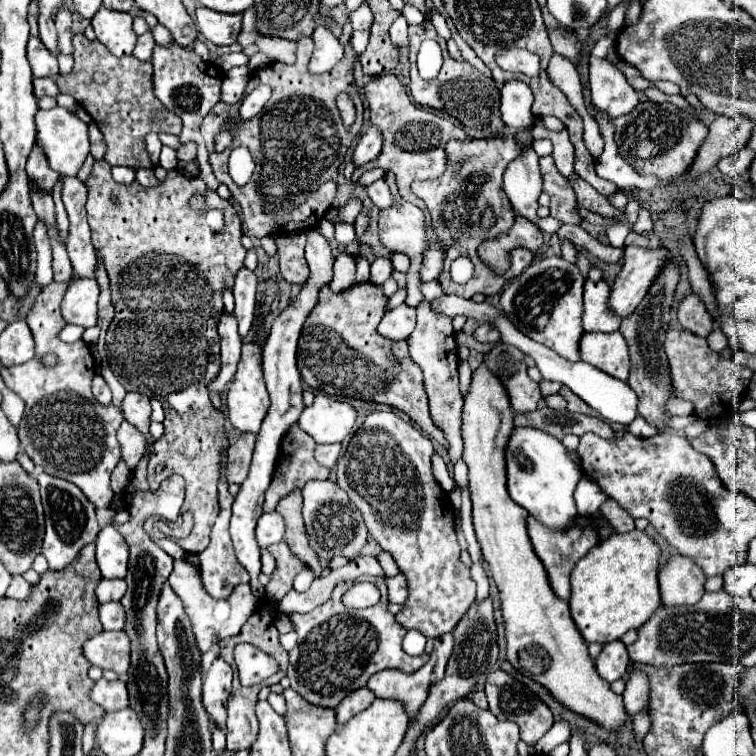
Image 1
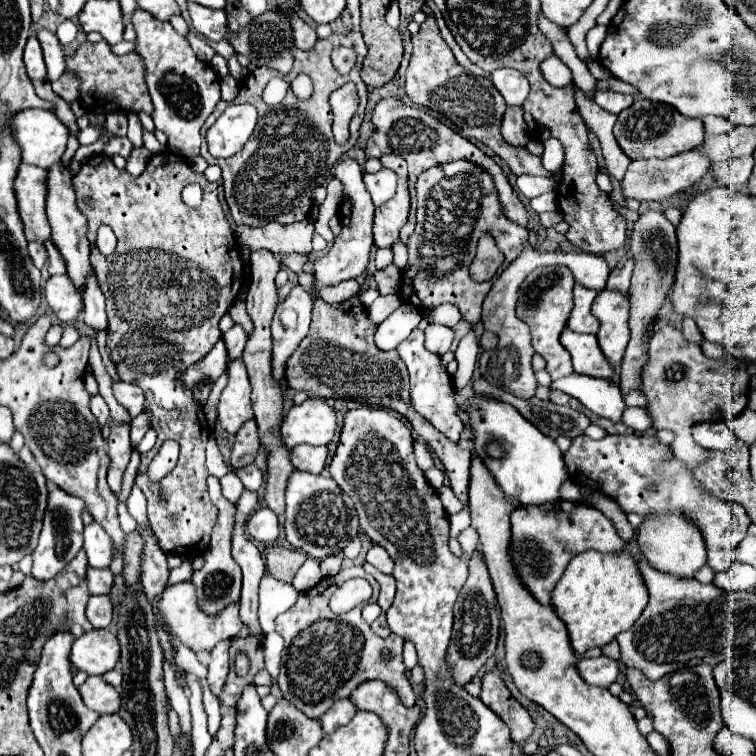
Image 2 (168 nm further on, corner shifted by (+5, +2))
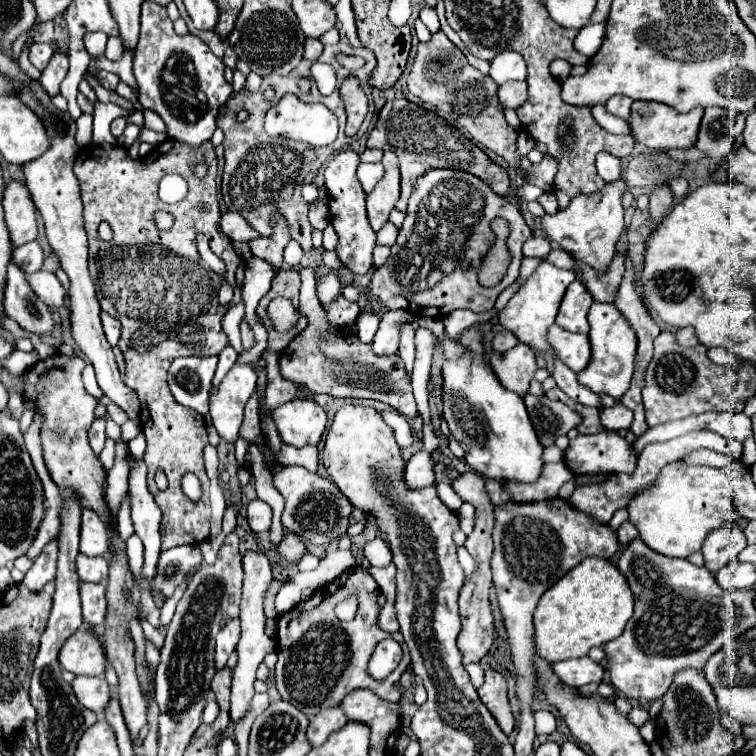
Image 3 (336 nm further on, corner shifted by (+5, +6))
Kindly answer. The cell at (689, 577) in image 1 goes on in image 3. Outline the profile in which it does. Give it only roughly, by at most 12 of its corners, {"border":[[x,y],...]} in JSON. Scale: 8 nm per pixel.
{"border":[[662,468],[628,504],[648,548],[688,558],[740,520],[724,470]]}

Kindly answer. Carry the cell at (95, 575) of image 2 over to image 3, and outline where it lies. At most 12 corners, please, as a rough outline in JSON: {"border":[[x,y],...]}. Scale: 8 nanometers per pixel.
{"border":[[76,558],[82,582],[106,582],[106,558]]}

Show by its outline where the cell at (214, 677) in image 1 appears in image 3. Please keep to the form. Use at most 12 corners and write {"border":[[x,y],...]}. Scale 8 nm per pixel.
{"border":[[230,620],[216,636],[216,670],[226,666],[240,638],[240,622]]}

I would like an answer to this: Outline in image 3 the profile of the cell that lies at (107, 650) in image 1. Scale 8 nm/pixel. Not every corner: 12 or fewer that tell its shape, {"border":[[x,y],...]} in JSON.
{"border":[[88,628],[60,648],[64,670],[102,676],[104,648]]}

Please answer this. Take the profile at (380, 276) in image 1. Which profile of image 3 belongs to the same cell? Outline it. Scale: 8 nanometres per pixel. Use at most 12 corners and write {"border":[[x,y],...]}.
{"border":[[390,222],[378,236],[378,246],[392,246],[396,242],[398,230]]}

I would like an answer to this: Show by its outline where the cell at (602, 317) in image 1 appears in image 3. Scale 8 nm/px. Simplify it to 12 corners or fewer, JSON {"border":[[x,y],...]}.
{"border":[[574,280],[562,300],[556,324],[588,334],[592,296]]}

